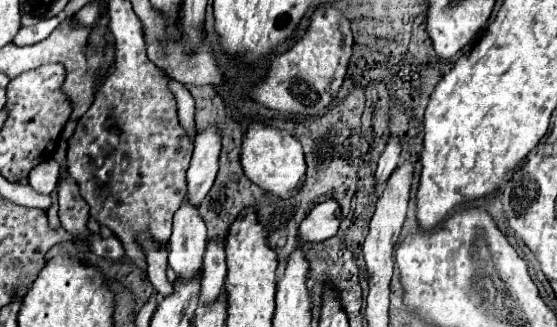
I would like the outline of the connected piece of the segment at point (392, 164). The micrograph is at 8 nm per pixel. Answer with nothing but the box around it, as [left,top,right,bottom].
[374,138,400,188]

